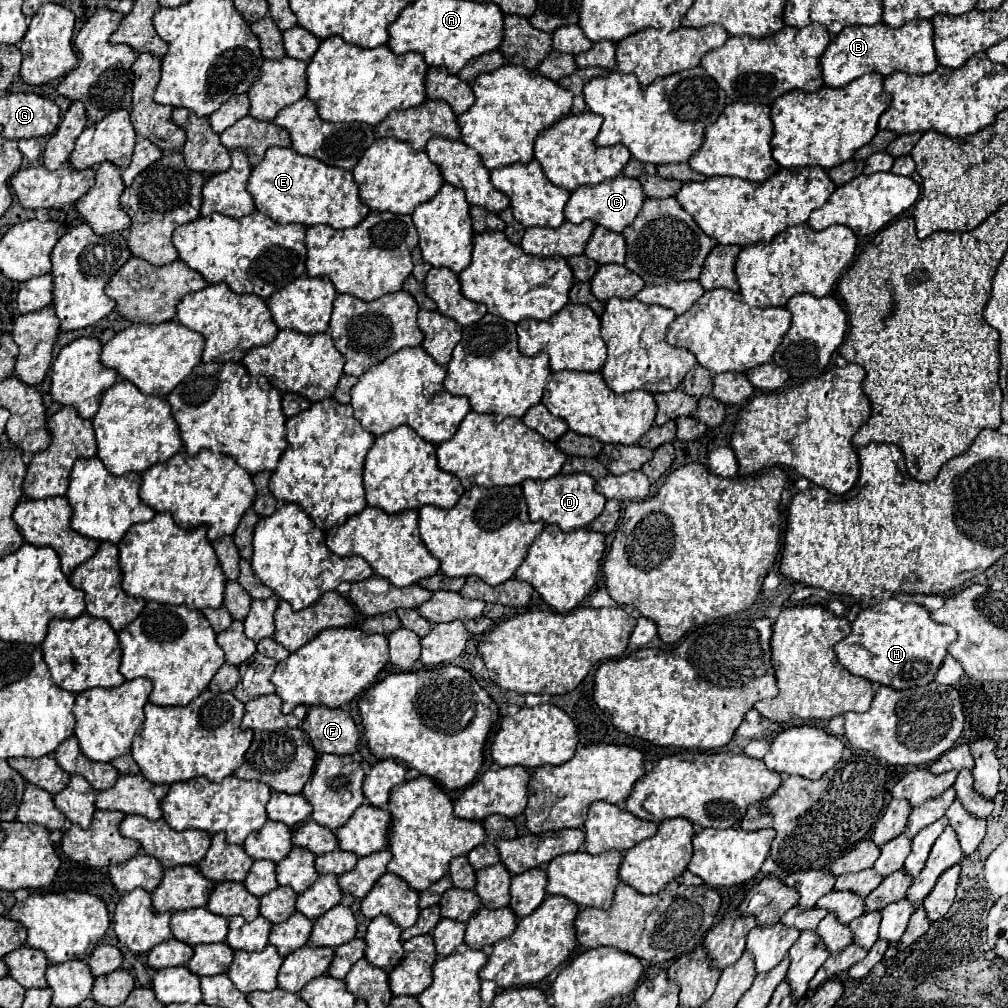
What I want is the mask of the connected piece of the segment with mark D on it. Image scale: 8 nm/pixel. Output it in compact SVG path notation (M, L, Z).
M572 473L572 475L554 475L546 481L534 481L526 479L522 483L524 497L528 501L528 513L532 521L544 521L548 525L558 525L562 531L574 531L580 527L586 527L594 521L594 517L600 515L604 509L606 497L596 493L594 489L596 481L584 473Z

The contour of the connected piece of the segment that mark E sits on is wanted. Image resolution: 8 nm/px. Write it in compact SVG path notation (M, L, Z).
M272 147L260 165L252 169L248 191L254 197L256 209L276 223L302 223L310 225L330 225L334 229L356 227L368 213L368 205L362 203L358 195L358 185L350 171L340 167L330 167L320 159L300 155L292 149Z

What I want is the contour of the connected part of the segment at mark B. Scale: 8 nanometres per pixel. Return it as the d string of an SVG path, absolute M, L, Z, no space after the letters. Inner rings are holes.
M910 21L908 25L894 29L888 27L886 23L878 23L878 25L854 25L854 27L844 27L840 35L836 35L830 45L826 47L824 55L822 55L822 77L824 77L824 85L828 87L846 87L850 81L862 77L864 73L882 73L882 75L890 75L894 71L904 71L910 75L922 75L922 73L932 73L938 67L938 57L934 51L934 27L930 21Z

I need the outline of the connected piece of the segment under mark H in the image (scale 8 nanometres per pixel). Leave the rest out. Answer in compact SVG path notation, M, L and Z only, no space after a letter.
M888 599L880 601L872 609L862 609L852 623L852 633L842 639L834 651L838 661L852 675L866 677L872 683L876 681L880 685L892 685L894 689L910 689L934 681L934 675L956 637L958 633L948 625L936 623L924 605Z

